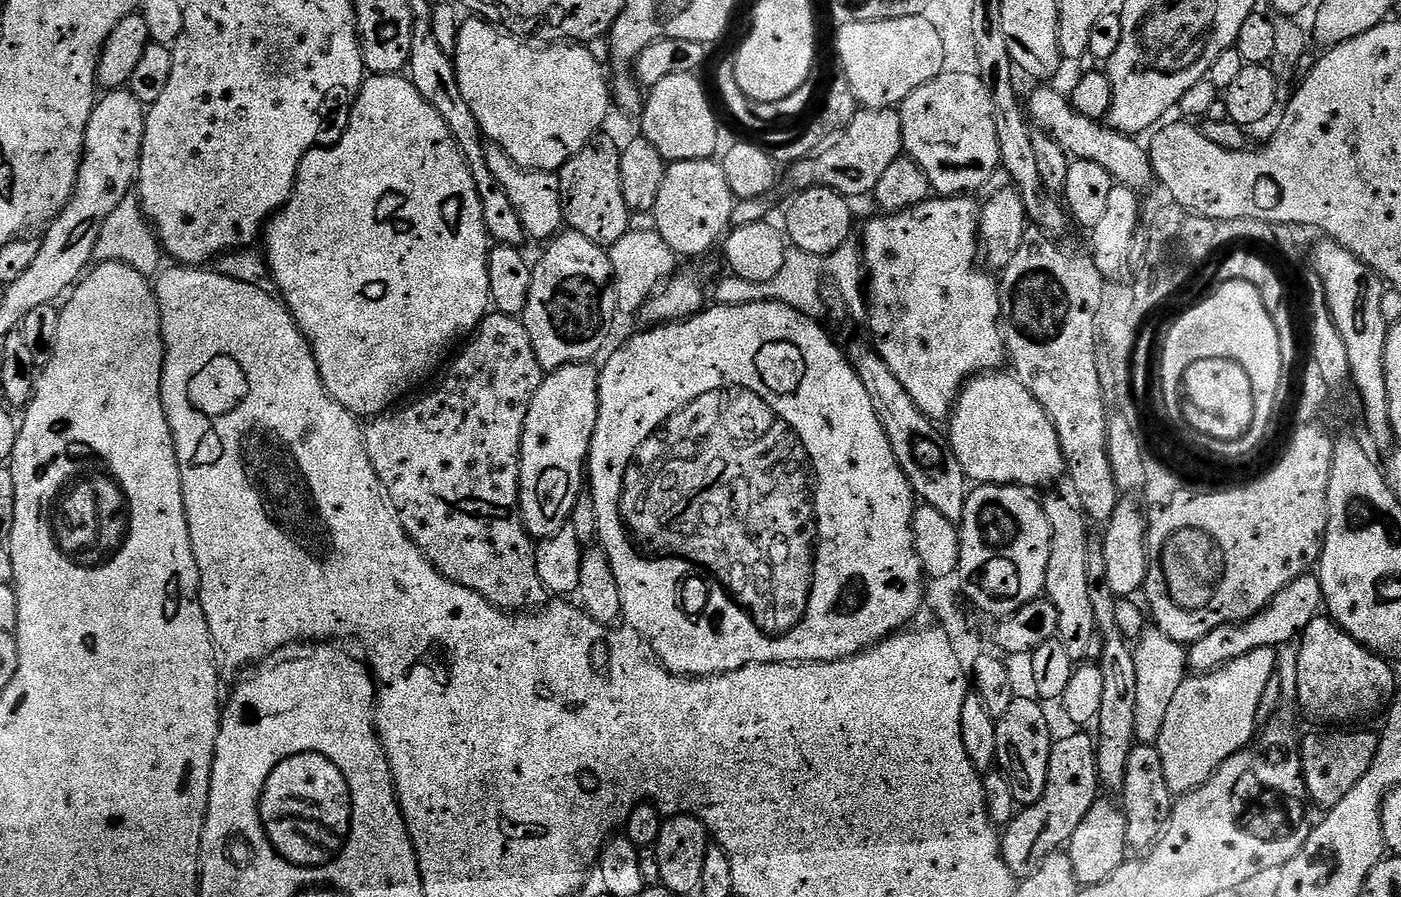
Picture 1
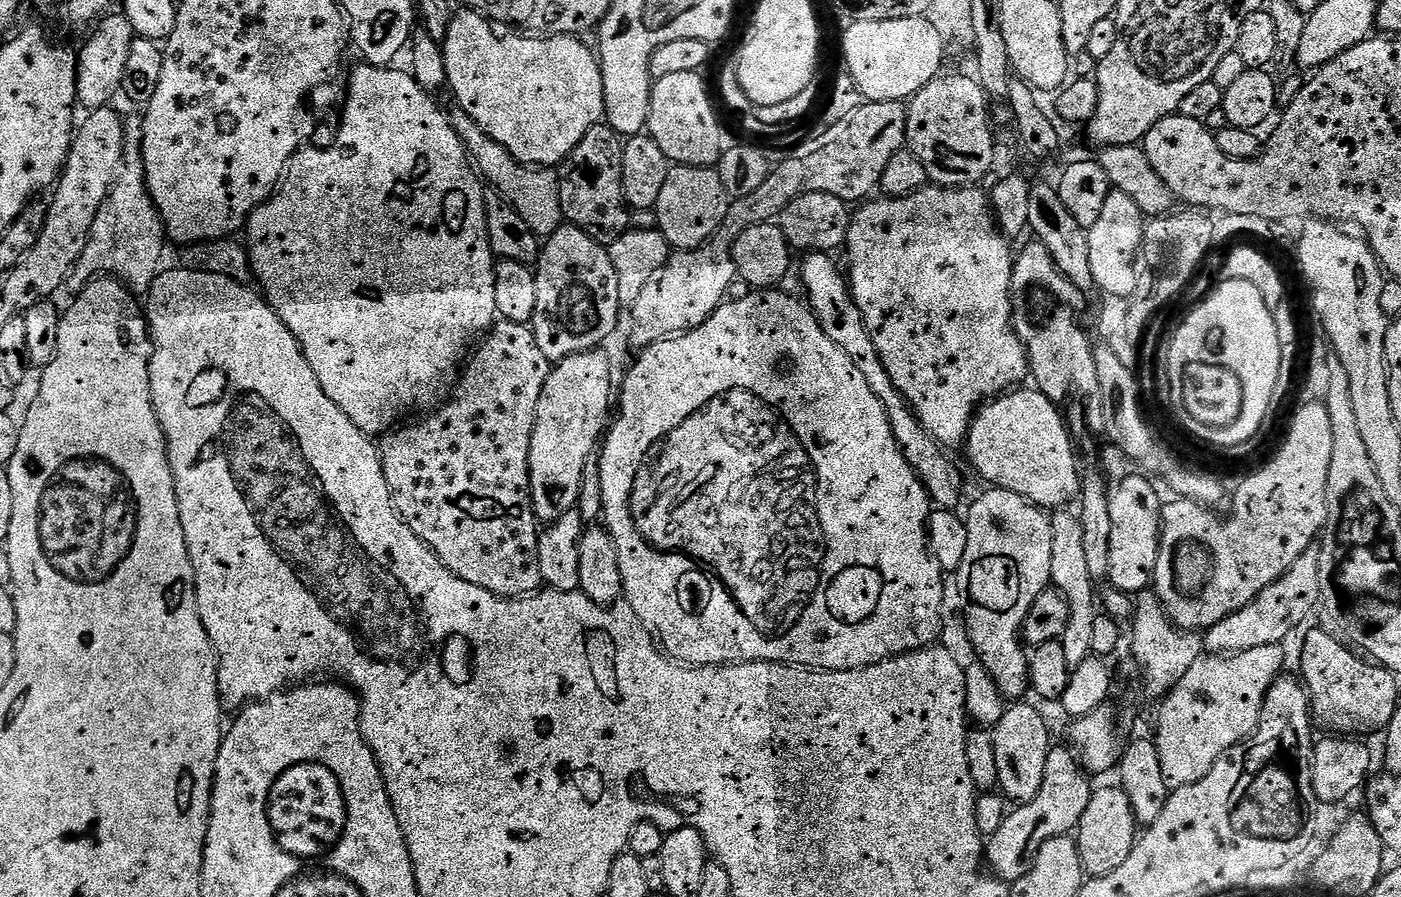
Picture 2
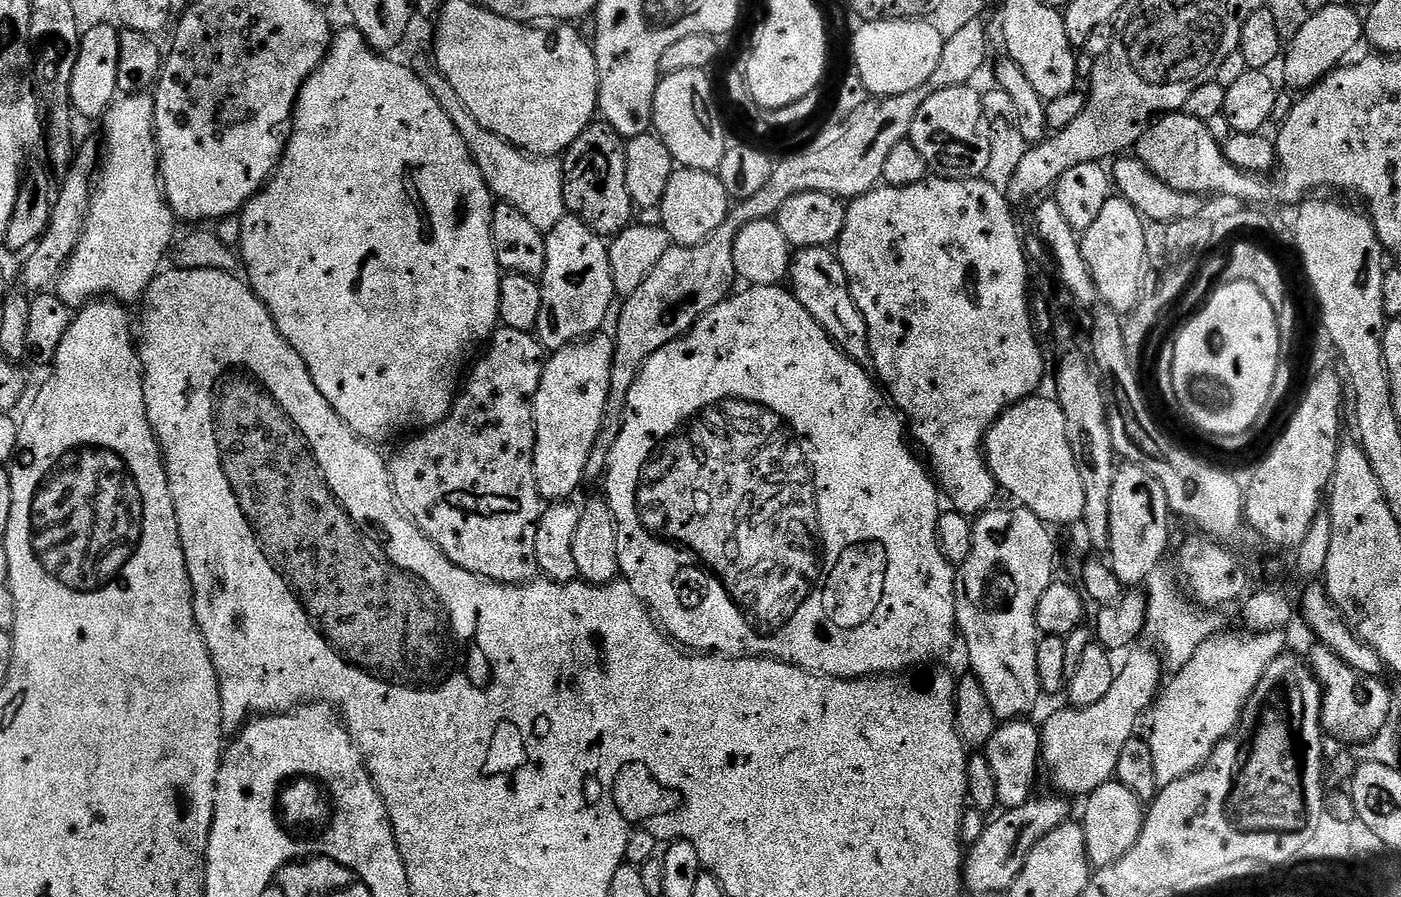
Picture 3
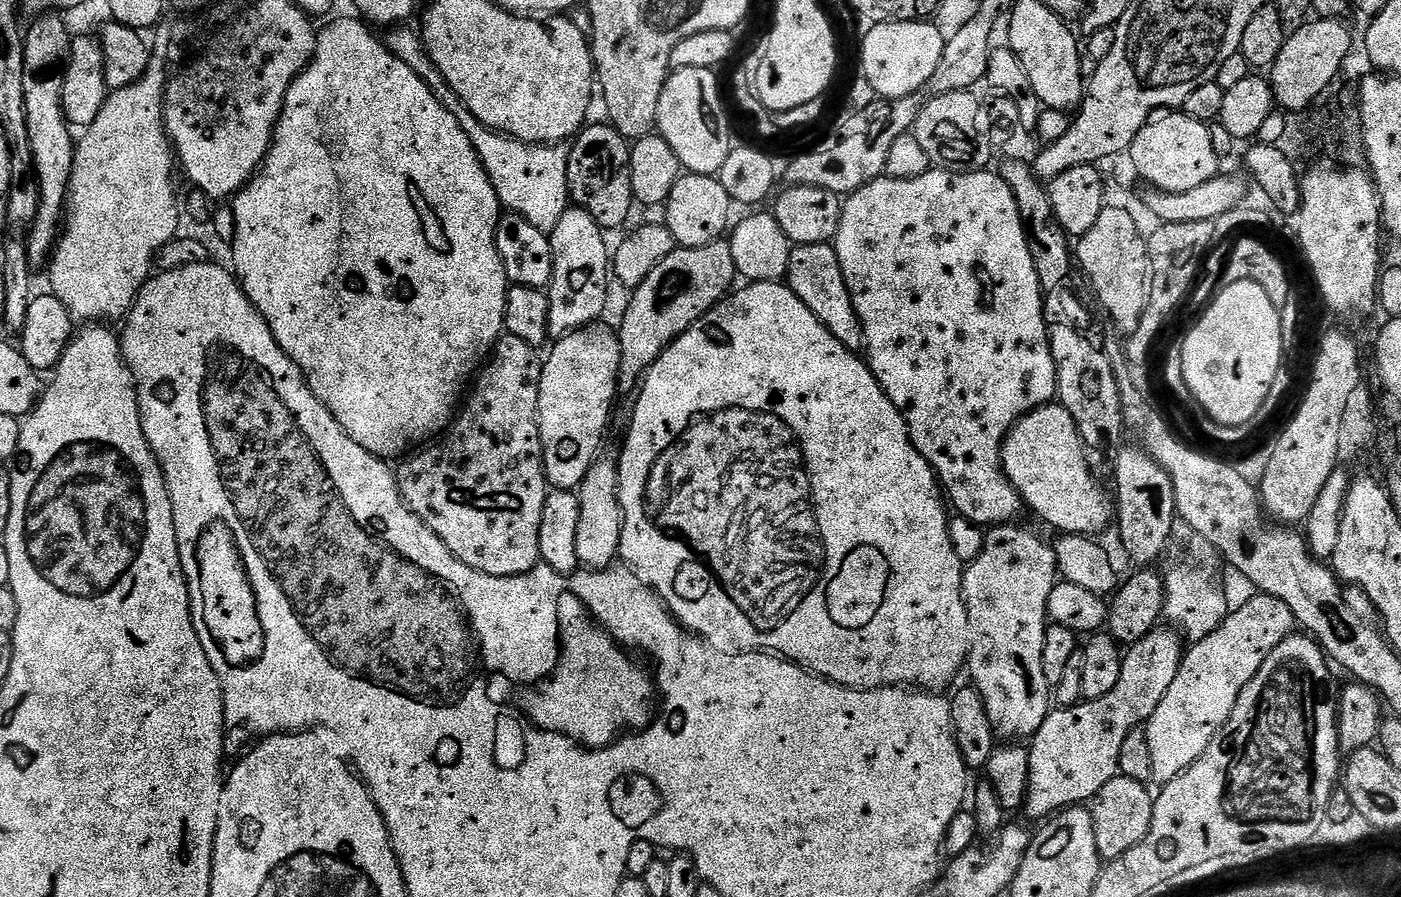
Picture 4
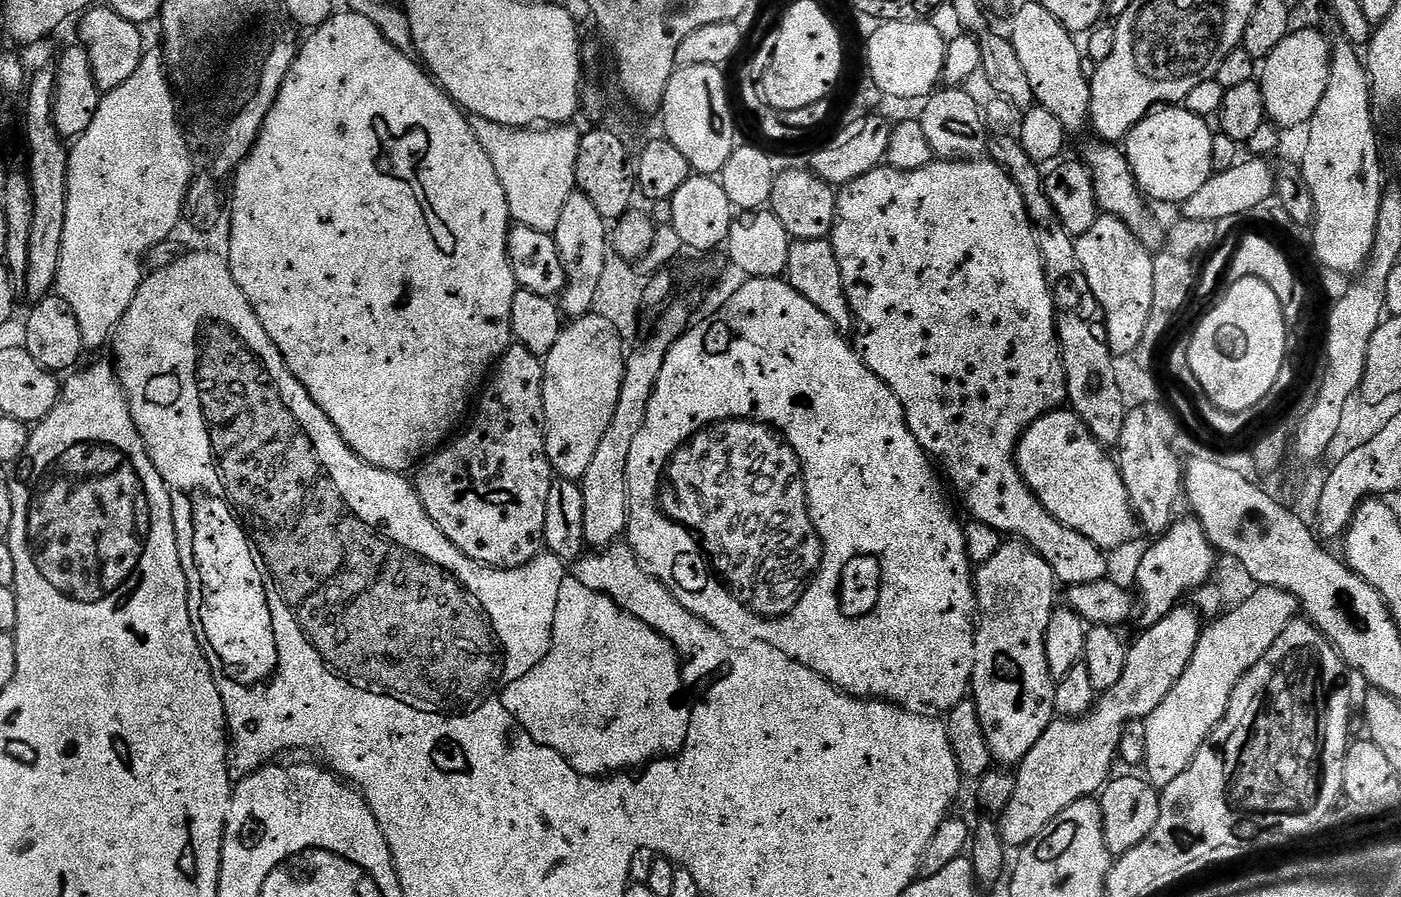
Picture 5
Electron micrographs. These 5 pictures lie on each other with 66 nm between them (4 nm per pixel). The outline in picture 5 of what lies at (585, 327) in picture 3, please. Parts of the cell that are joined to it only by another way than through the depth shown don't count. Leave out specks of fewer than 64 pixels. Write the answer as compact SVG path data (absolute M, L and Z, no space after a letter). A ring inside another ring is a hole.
M577 190L570 194L565 208L562 209L562 218L554 235L558 254L562 258L562 266L566 272L566 286L559 294L558 307L568 318L589 315L593 311L594 294L597 293L606 256L610 251L609 225L602 218L602 214L598 214L590 198L586 198L586 194Z

